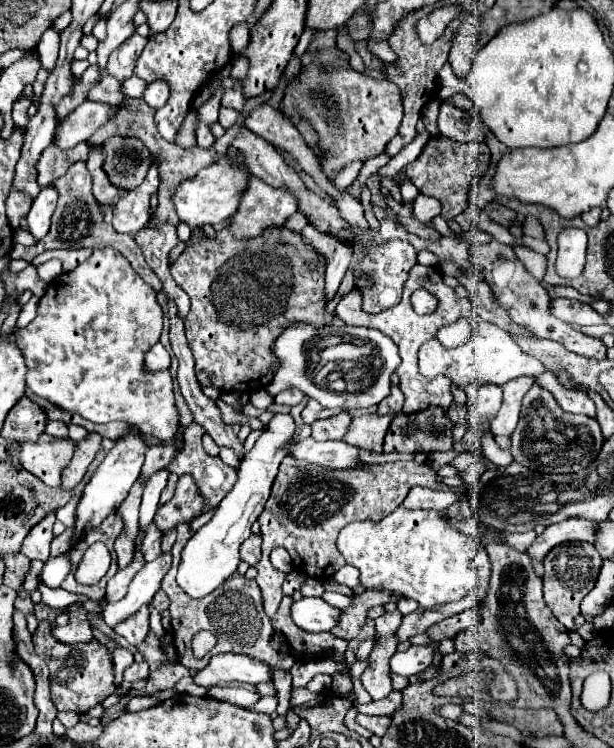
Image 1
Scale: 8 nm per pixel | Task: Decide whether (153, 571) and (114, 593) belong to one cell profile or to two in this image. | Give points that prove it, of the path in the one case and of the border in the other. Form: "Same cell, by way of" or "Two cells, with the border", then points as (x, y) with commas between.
Two cells, with the border (108, 603), (119, 602), (119, 600), (122, 600), (127, 595), (128, 587), (130, 581), (132, 580), (132, 577), (146, 563)

